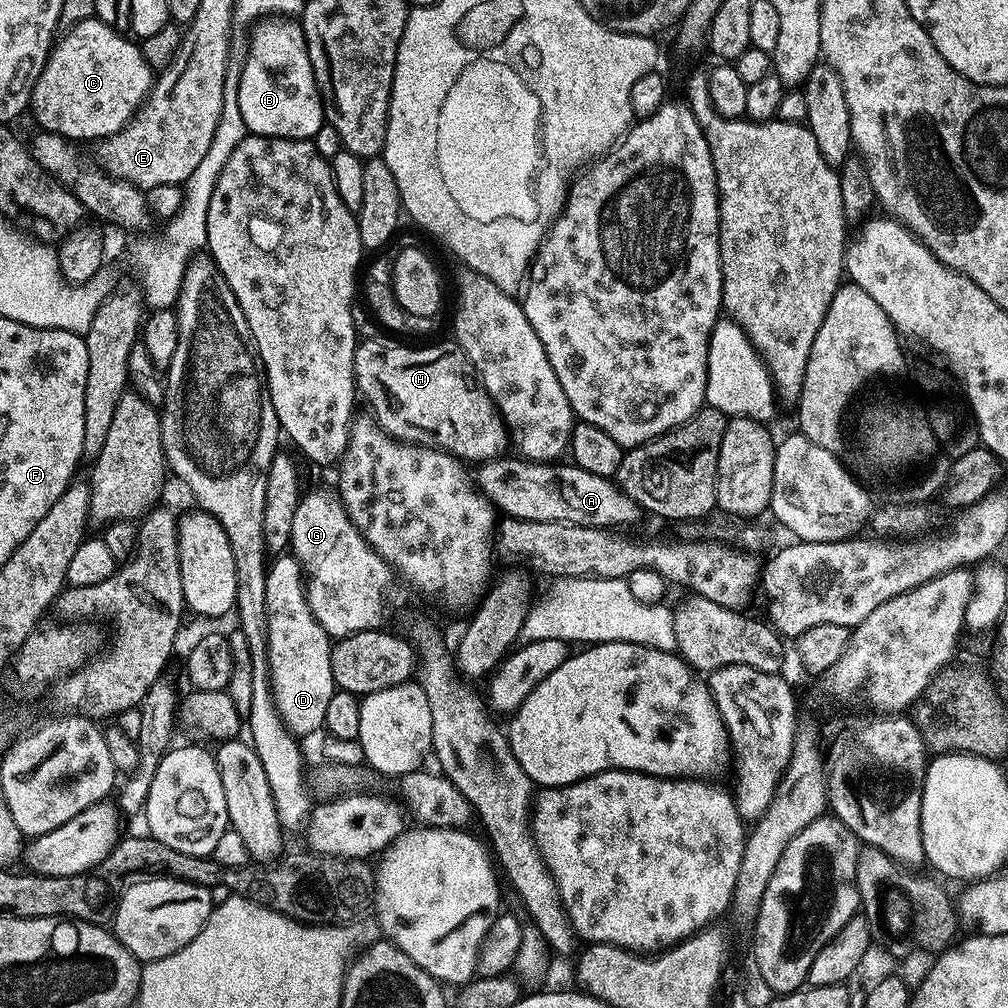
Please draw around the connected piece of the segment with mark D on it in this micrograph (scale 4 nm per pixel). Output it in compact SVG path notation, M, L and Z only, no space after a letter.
M291 555L271 561L266 578L266 680L276 715L292 736L302 738L321 731L334 685L328 653L330 637L308 610L302 580L296 577L297 565Z

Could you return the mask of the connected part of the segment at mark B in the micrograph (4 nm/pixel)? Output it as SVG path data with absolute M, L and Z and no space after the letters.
M268 18L253 30L248 57L238 68L238 110L242 110L242 122L251 135L311 141L320 127L325 127L324 102L308 57L304 29L288 20Z

